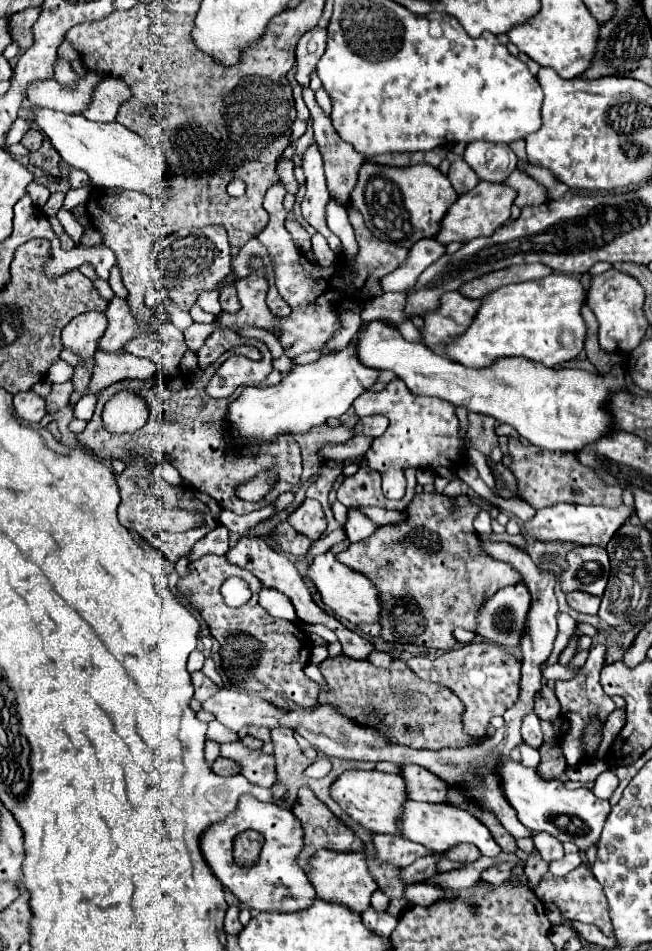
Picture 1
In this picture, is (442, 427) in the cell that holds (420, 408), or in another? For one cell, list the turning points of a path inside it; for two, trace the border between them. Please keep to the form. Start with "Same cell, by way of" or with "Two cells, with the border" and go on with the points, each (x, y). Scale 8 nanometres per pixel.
Same cell, by way of (428, 420)

